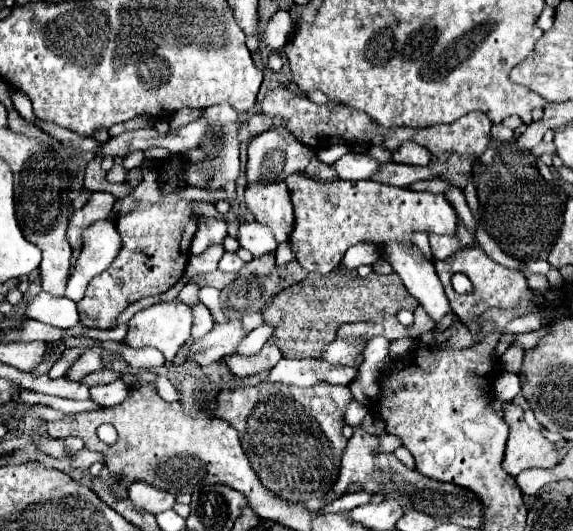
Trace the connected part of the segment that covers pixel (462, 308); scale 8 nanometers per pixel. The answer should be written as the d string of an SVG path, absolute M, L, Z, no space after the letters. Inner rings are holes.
M479 246L475 248L461 248L459 252L455 252L453 256L449 256L447 260L437 260L435 262L437 268L437 276L445 286L445 294L449 296L451 302L451 310L455 312L455 316L465 322L467 326L473 326L475 318L479 318L487 308L499 308L499 310L507 310L507 308L517 308L519 302L523 298L529 296L531 288L527 286L527 278L523 276L521 270L509 270L497 262L493 262ZM455 272L463 272L471 284L473 284L473 292L471 294L457 294L451 286L451 276Z

